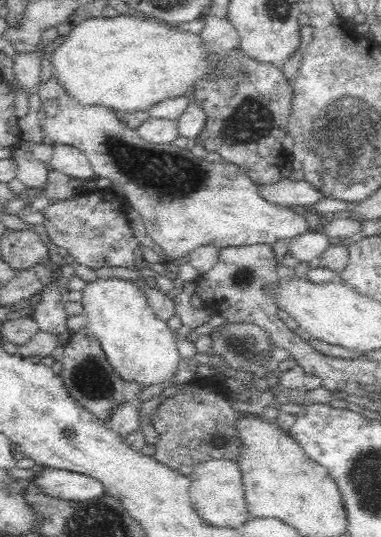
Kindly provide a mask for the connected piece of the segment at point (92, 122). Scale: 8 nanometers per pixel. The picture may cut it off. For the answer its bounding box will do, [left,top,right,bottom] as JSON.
[38,75,309,261]

